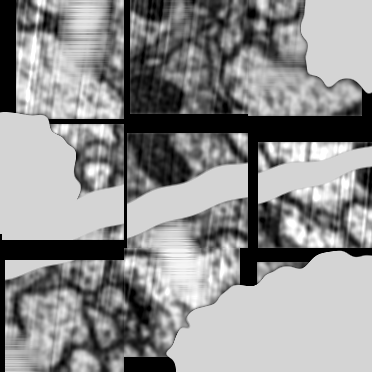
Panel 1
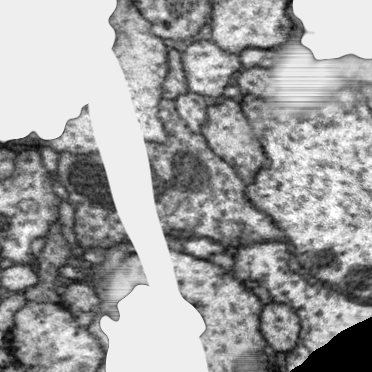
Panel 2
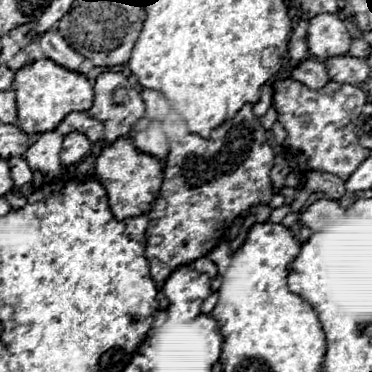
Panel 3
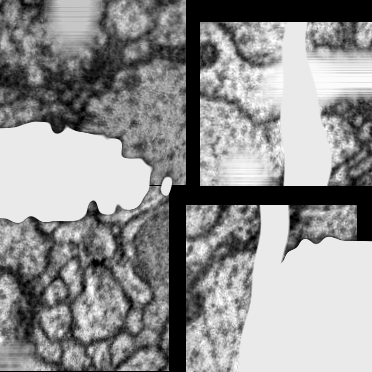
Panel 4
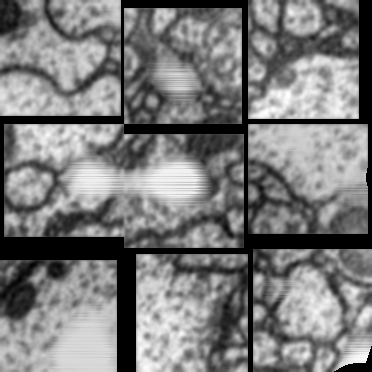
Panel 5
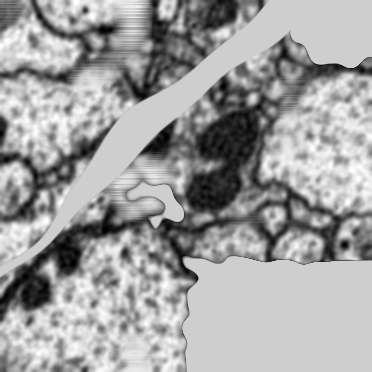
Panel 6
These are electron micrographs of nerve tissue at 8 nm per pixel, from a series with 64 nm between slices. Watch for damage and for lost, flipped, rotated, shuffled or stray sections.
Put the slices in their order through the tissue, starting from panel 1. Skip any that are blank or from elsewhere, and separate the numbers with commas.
1, 6, 2, 5, 3, 4

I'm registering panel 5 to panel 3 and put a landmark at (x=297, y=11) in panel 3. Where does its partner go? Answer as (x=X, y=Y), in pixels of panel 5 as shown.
(x=327, y=43)

